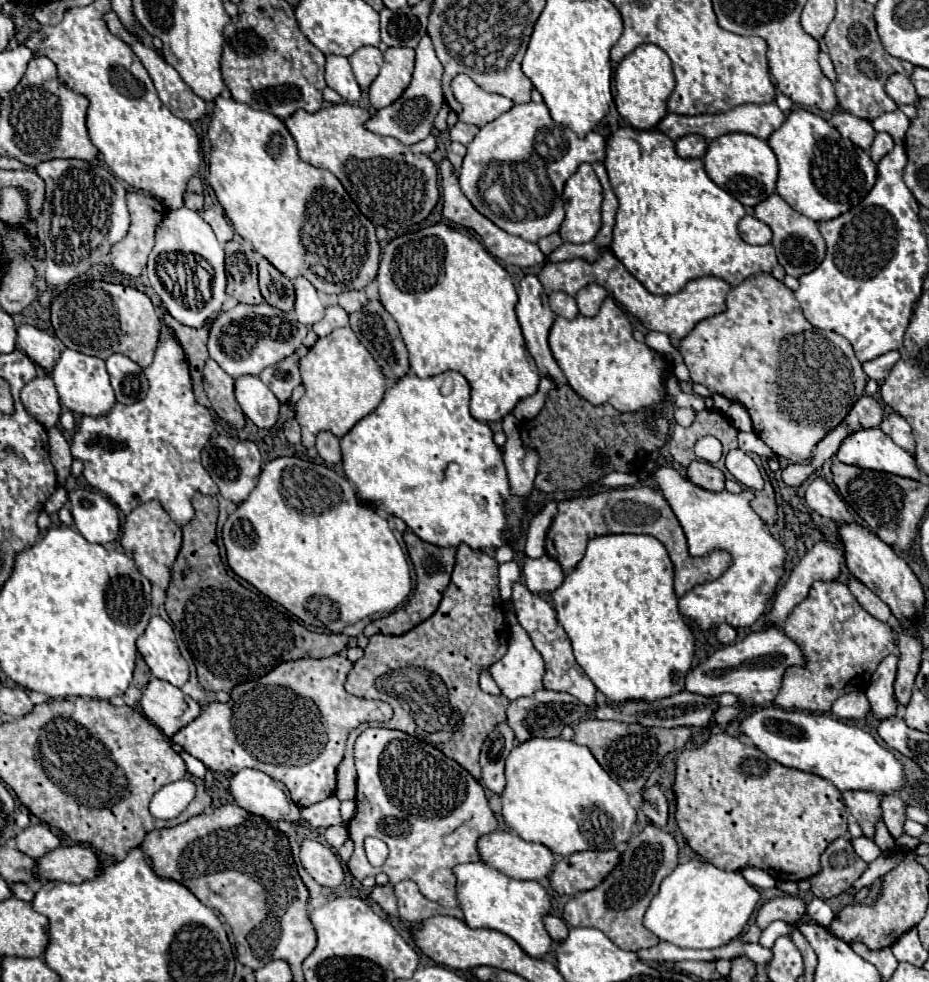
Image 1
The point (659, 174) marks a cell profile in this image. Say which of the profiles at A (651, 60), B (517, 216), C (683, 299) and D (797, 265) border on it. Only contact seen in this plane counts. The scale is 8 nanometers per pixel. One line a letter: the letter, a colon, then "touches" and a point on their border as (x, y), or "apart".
A: touches (641, 129)
B: touches (604, 151)
C: touches (662, 294)
D: touches (775, 251)

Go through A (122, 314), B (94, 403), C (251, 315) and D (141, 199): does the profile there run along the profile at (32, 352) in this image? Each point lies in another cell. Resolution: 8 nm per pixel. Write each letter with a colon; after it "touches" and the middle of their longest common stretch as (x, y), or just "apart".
A: touches (58, 341)
B: touches (57, 360)
C: apart
D: apart

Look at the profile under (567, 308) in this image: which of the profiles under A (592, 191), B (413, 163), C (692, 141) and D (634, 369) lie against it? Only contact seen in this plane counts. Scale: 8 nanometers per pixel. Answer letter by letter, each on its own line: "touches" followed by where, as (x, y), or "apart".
A: apart
B: apart
C: apart
D: touches (567, 318)

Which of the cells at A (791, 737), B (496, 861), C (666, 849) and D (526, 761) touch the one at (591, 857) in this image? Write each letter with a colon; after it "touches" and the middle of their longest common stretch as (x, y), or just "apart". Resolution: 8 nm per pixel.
A: apart
B: touches (553, 867)
C: touches (602, 879)
D: touches (587, 850)

